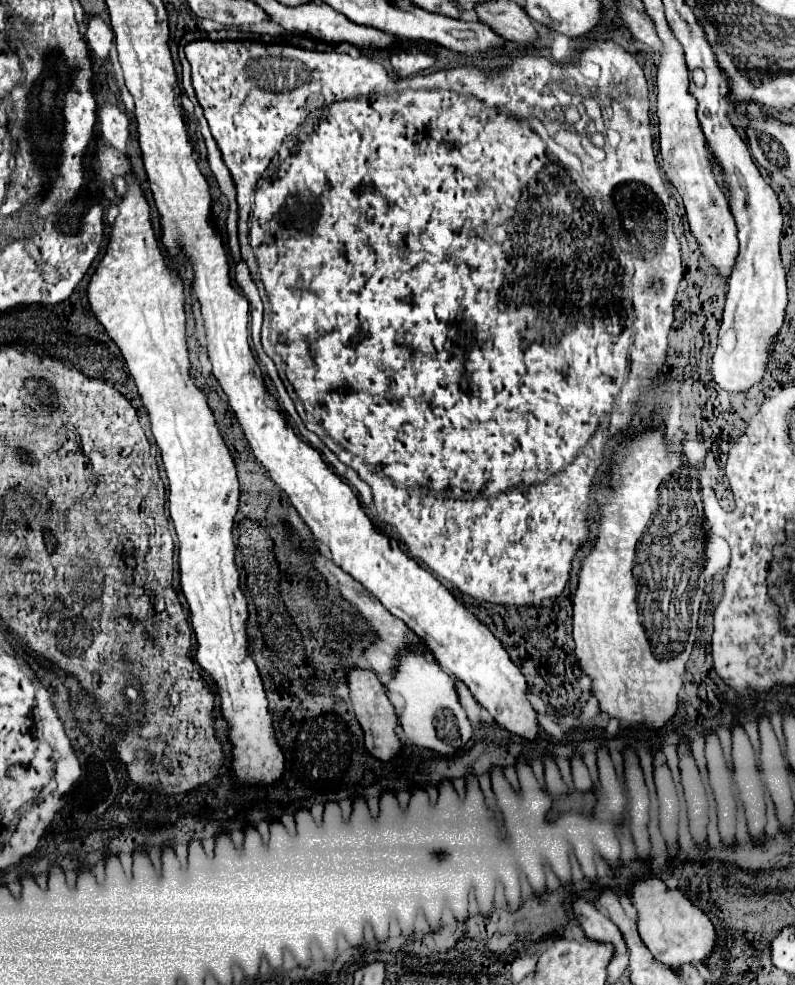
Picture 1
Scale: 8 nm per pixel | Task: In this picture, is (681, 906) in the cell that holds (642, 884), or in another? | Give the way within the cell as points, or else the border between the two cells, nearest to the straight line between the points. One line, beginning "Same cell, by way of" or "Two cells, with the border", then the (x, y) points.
Same cell, by way of (661, 903)

